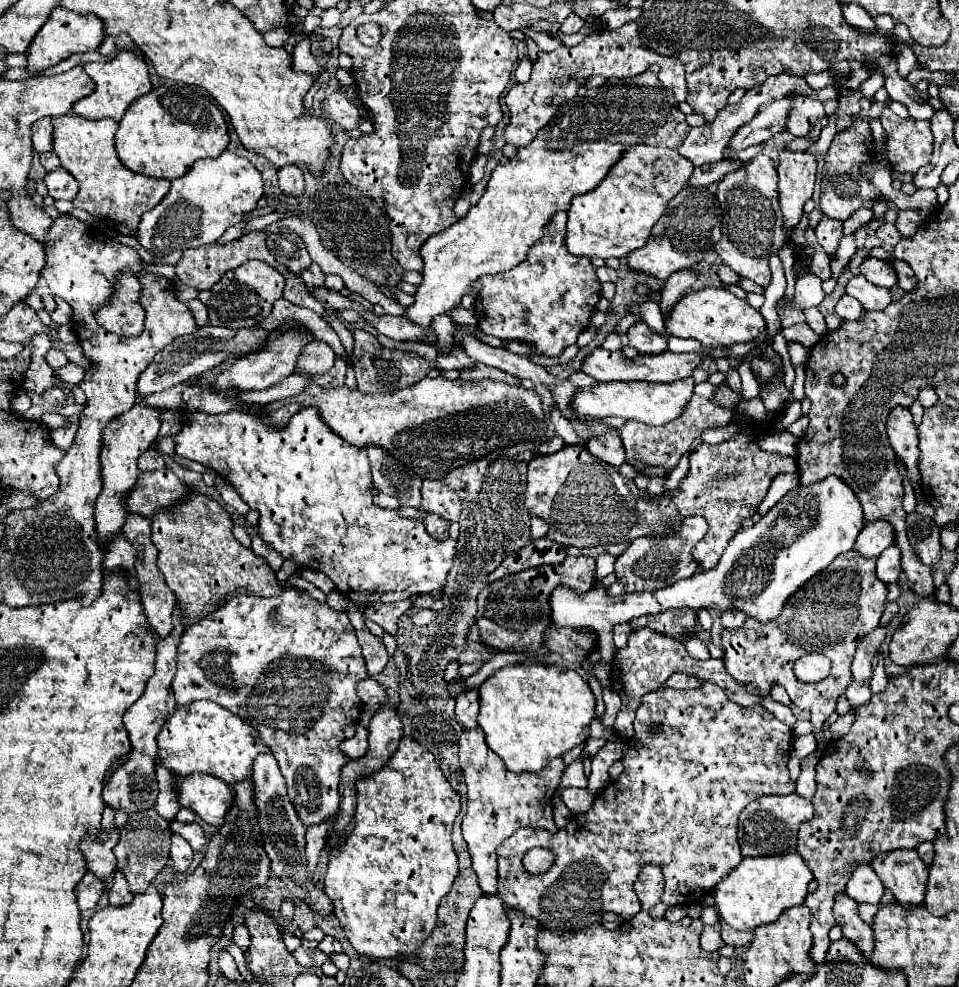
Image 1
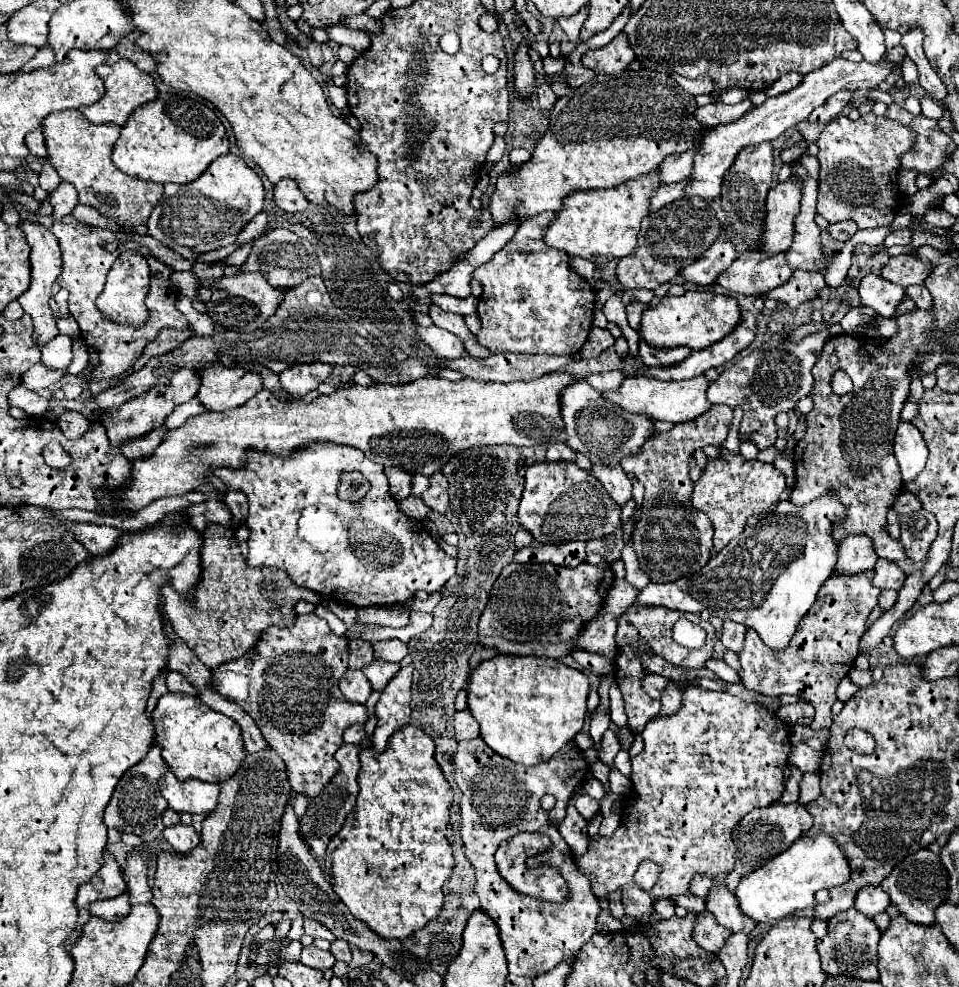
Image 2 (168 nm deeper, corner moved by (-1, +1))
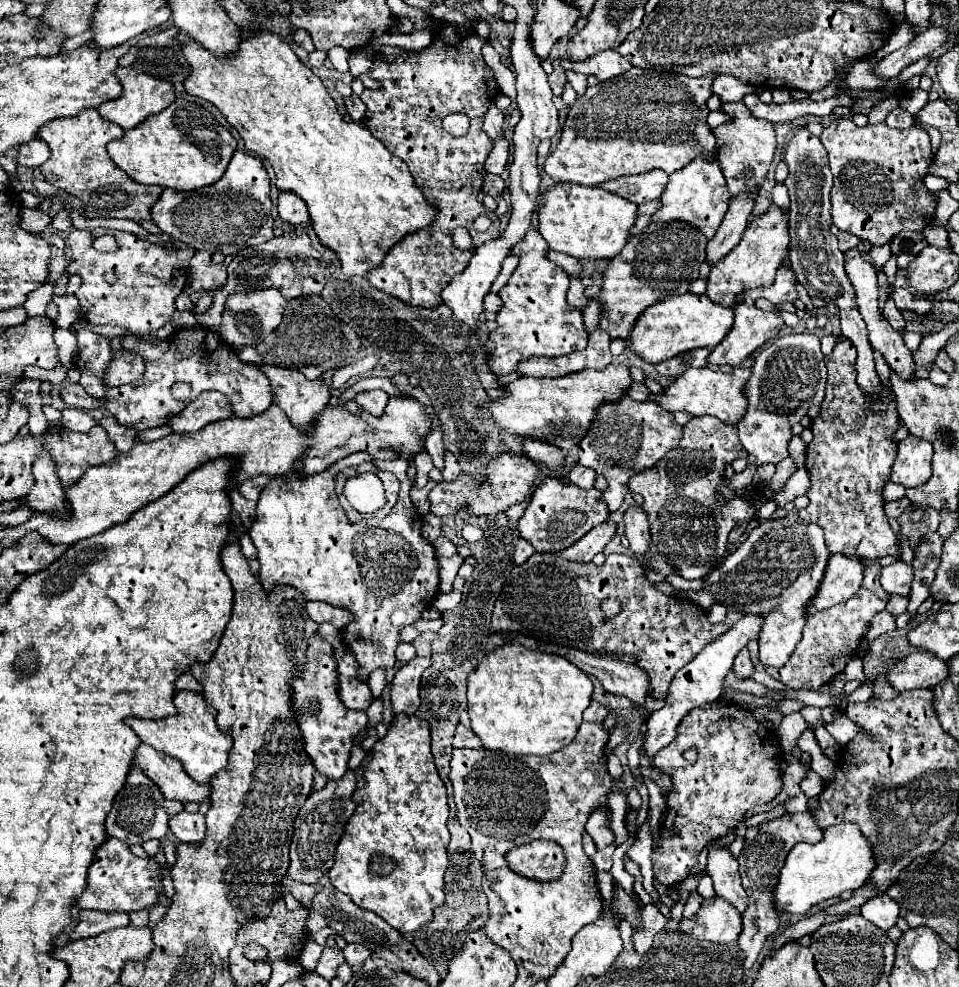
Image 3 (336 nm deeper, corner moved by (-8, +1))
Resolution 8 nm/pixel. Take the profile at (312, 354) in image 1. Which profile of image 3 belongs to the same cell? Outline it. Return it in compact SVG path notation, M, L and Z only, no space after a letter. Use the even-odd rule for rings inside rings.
M260 363L258 369L270 379L270 391L272 391L274 403L288 415L288 419L298 429L310 431L314 427L314 421L316 421L318 413L328 405L328 397L330 397L328 383L322 377L310 381L298 371L290 371L290 369L284 369L284 367L274 367L274 365L268 365L268 363Z

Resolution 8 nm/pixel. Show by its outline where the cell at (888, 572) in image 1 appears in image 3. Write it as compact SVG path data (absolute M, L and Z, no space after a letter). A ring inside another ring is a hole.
M894 561L892 565L882 569L880 583L888 593L898 593L898 595L908 595L910 593L910 583L912 583L914 571L908 563L904 561Z

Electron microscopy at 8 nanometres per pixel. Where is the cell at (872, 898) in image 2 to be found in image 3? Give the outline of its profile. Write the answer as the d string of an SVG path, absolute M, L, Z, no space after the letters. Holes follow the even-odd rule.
M886 893L874 895L872 899L868 899L862 905L862 917L872 921L874 925L878 925L880 929L888 931L898 921L898 903L890 897L886 897Z

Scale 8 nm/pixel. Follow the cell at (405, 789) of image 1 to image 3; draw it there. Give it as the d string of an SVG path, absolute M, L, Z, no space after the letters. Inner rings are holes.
M396 715L394 723L388 727L388 735L374 743L356 769L356 781L354 799L358 807L338 843L334 865L328 871L330 883L346 893L358 907L374 911L388 921L402 935L412 933L430 923L432 911L444 905L444 873L448 869L448 797L430 751L428 721L416 715Z

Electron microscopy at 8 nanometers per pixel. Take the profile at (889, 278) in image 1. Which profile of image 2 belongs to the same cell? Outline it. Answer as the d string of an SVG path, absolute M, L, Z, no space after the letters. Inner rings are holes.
M915 249L901 253L893 259L889 259L889 263L881 269L881 277L887 281L893 281L901 287L909 287L909 285L923 285L923 281L931 275L933 265L931 263L923 263L915 257Z

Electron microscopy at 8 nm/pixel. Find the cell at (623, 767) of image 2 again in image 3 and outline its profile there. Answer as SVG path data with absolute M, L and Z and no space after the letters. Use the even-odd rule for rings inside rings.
M629 809L626 815L626 829L628 832L628 838L622 845L616 848L616 851L614 851L612 855L613 865L610 871L614 880L619 883L619 885L633 900L638 899L637 897L634 897L633 891L635 878L623 869L624 863L622 860L624 858L625 852L627 852L636 841L635 836L637 835L637 830L634 822L637 814L638 811Z

